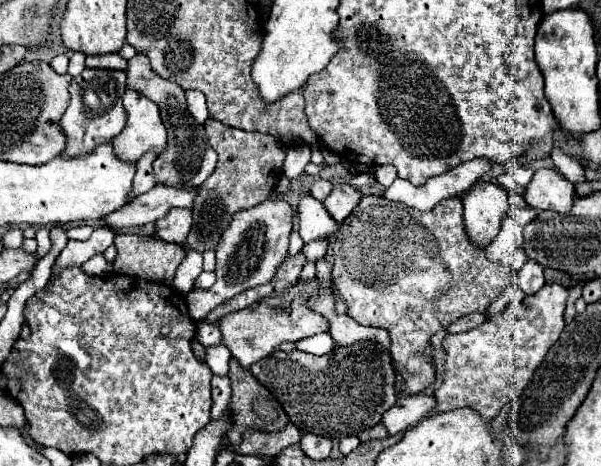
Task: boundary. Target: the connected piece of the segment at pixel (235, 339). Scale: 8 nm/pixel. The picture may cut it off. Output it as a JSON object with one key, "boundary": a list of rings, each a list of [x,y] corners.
{"boundary":[[[313,277],[311,281],[299,279],[287,291],[281,291],[281,293],[275,291],[273,295],[259,299],[253,305],[241,309],[237,313],[229,313],[229,315],[217,319],[219,331],[221,331],[221,341],[227,343],[231,355],[241,363],[243,369],[249,369],[253,363],[257,363],[259,359],[273,353],[273,349],[277,349],[285,341],[295,343],[303,337],[311,337],[311,335],[329,331],[329,319],[323,317],[321,313],[309,309],[309,303],[307,303],[307,299],[311,299],[317,293],[317,287],[319,287],[317,277]]]}

